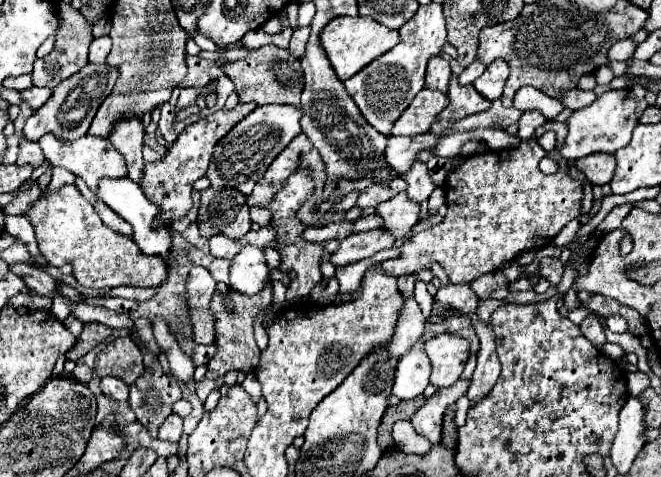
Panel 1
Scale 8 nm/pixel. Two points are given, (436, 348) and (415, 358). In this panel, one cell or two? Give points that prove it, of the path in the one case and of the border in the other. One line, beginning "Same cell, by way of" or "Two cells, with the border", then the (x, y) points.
Two cells, with the border (430, 384), (431, 363), (430, 358), (424, 351), (424, 345), (426, 341), (448, 332)

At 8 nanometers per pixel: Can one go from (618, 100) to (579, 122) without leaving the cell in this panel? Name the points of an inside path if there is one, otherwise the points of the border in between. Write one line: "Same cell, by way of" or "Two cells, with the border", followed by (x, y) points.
Same cell, by way of (599, 116)

